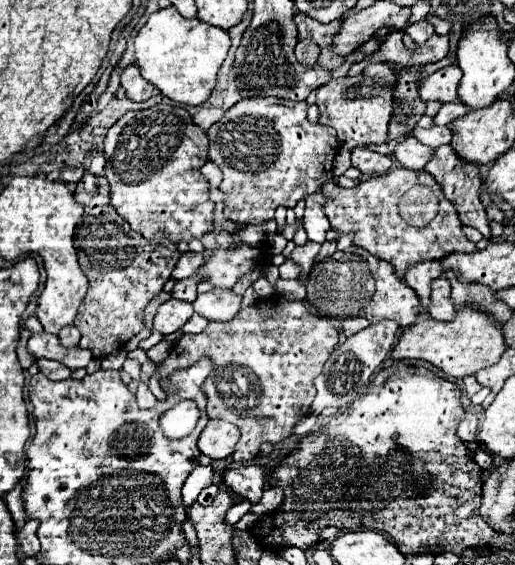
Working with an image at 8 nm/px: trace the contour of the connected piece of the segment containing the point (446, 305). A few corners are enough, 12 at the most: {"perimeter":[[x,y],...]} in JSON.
{"perimeter":[[450,281],[432,283],[428,313],[438,321],[452,321],[456,307],[450,297]]}

